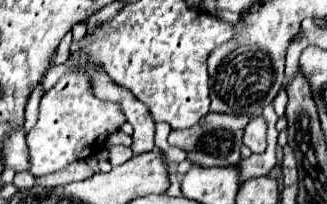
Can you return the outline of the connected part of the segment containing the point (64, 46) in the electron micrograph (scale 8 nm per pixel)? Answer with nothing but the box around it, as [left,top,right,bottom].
[53,31,73,66]

